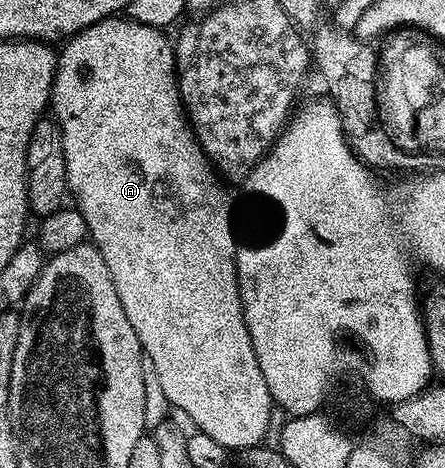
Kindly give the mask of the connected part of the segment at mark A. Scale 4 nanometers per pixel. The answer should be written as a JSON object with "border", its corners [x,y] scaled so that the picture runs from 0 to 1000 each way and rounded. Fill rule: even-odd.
{"border":[[[249,36],[229,41],[216,53],[207,53],[198,62],[189,62],[180,71],[155,77],[146,85],[142,109],[128,111],[130,145],[121,158],[121,179],[112,192],[110,235],[117,239],[117,252],[128,263],[139,299],[144,301],[144,353],[148,355],[148,397],[153,402],[155,423],[166,425],[164,440],[189,464],[193,474],[191,500],[198,504],[200,517],[209,519],[211,530],[225,541],[225,549],[234,549],[234,566],[243,566],[243,583],[252,583],[252,609],[261,609],[261,635],[270,635],[270,652],[279,652],[279,669],[288,669],[288,686],[297,686],[297,703],[306,703],[306,720],[319,739],[321,761],[333,769],[335,791],[355,808],[355,827],[364,833],[364,844],[393,870],[400,878],[411,878],[422,893],[438,906],[443,919],[467,925],[467,934],[476,934],[476,942],[494,942],[494,951],[503,951],[510,959],[551,959],[555,955],[575,955],[591,944],[589,938],[598,929],[598,919],[609,919],[611,889],[620,878],[620,863],[602,840],[602,823],[593,814],[593,797],[584,797],[584,778],[575,774],[575,746],[566,746],[566,720],[557,720],[557,694],[548,686],[548,660],[539,643],[539,618],[535,615],[535,594],[530,592],[530,541],[535,538],[537,513],[530,509],[530,476],[526,485],[526,451],[517,444],[517,417],[508,410],[510,393],[501,389],[488,365],[472,348],[472,338],[454,323],[445,297],[436,288],[436,274],[427,269],[427,259],[418,250],[418,231],[409,226],[409,201],[400,194],[400,145],[391,141],[391,94],[378,81],[371,64],[335,58],[321,49],[308,49],[303,41],[290,36]]]}

